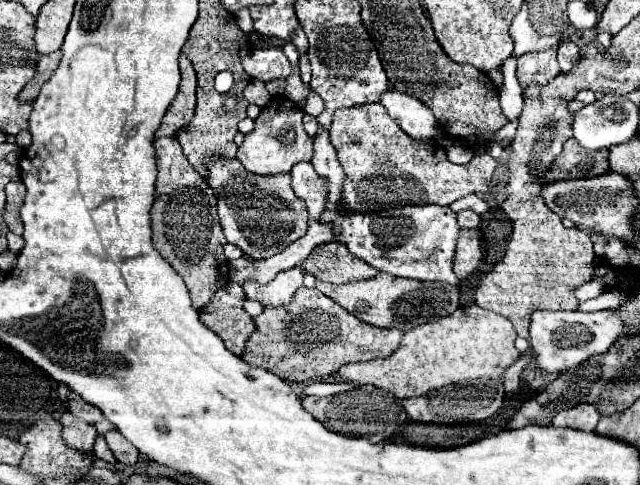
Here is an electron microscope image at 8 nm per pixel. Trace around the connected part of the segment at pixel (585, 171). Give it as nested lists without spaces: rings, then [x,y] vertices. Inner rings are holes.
[[[574,138],[564,144],[562,154],[554,160],[548,180],[580,180],[606,174],[608,166],[608,150],[584,150]]]

